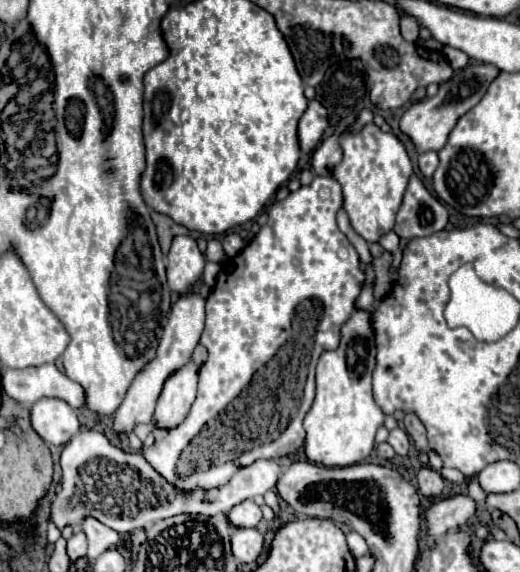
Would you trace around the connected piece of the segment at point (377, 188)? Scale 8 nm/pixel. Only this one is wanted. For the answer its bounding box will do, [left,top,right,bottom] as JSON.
[333,123,413,243]

